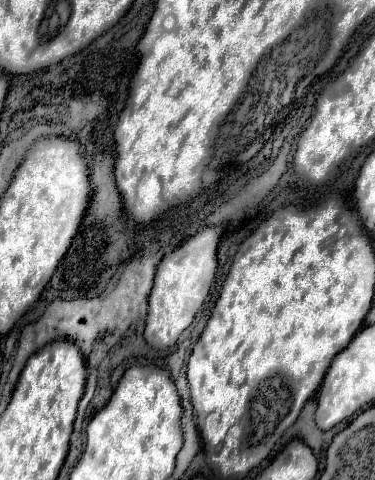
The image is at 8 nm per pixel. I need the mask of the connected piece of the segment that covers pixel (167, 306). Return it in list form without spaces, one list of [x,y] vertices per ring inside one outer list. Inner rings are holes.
[[[210,226],[204,232],[196,232],[194,236],[190,236],[160,260],[154,276],[154,288],[148,298],[148,318],[144,330],[144,338],[152,348],[172,348],[178,336],[192,324],[196,312],[202,308],[218,268],[216,250],[220,244],[220,236],[222,228]]]

